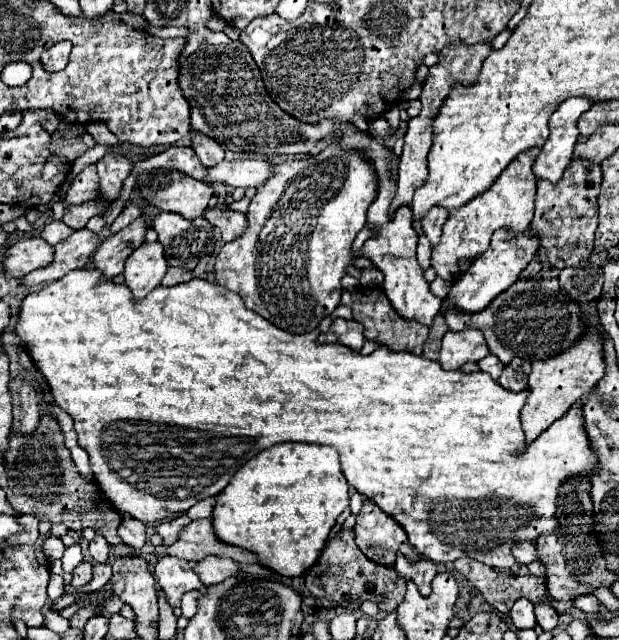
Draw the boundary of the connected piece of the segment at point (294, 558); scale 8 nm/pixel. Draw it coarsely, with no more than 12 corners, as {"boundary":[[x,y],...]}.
{"boundary":[[282,442],[218,494],[218,538],[280,576],[348,506],[336,448]]}

